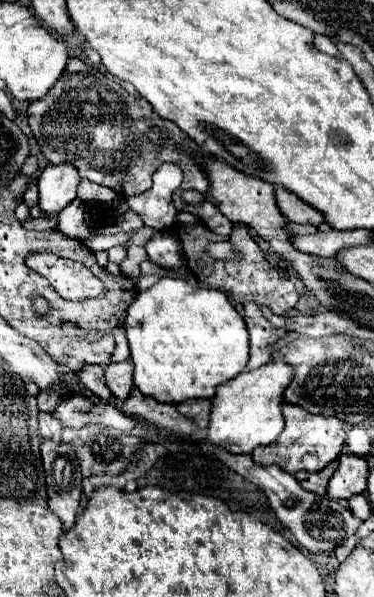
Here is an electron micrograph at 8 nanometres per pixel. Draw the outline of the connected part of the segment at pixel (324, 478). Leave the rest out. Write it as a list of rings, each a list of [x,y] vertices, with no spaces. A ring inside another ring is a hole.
[[[338,460],[330,462],[324,470],[314,472],[314,474],[310,474],[310,472],[298,472],[296,480],[302,484],[302,488],[306,488],[306,490],[310,490],[314,494],[326,494],[328,480],[330,480],[330,476],[334,474],[336,468],[338,468]]]

